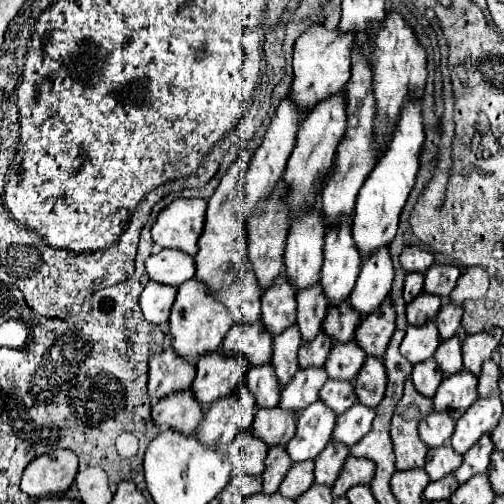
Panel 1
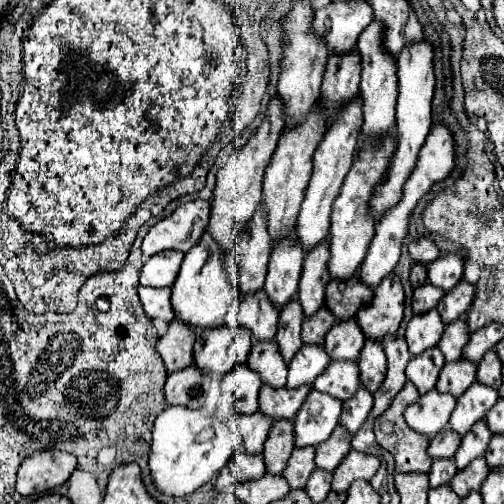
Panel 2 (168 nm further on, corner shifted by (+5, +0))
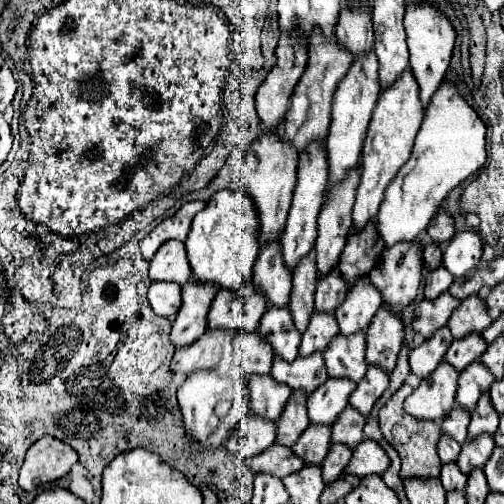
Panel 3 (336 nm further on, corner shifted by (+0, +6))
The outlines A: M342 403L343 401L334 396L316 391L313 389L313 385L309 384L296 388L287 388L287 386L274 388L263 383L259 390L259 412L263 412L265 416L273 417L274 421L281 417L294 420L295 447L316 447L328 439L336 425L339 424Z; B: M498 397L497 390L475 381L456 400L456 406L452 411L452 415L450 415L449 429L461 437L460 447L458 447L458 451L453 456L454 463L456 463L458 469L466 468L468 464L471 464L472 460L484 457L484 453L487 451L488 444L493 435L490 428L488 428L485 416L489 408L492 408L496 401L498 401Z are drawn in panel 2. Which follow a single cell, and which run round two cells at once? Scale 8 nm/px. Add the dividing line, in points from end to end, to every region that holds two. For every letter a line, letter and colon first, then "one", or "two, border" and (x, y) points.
A: two, border (312, 388), (307, 393), (305, 400), (293, 418)
B: two, border (484, 419), (478, 419), (461, 437)

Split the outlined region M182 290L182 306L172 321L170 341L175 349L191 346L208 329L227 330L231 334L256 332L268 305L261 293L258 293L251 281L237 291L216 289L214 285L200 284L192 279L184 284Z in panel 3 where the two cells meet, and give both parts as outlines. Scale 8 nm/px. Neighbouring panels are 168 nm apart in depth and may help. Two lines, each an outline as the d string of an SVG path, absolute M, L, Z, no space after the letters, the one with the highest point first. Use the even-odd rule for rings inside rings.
M192 279L184 284L182 306L172 321L170 341L175 349L191 346L208 330L207 316L218 289Z
M251 281L237 291L217 291L208 312L210 330L227 330L231 334L256 332L268 305Z

